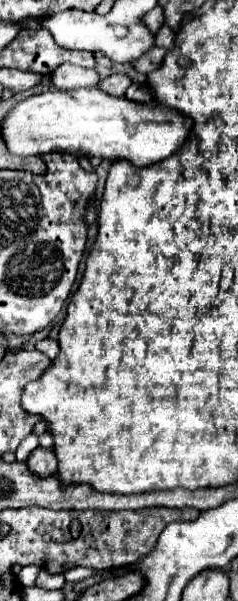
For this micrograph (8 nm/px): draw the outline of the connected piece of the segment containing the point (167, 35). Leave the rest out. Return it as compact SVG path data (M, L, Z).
M162 24L162 28L154 34L154 44L156 46L162 46L162 48L166 48L166 50L170 50L172 46L174 46L174 30L170 28L170 26L166 26L166 24Z

